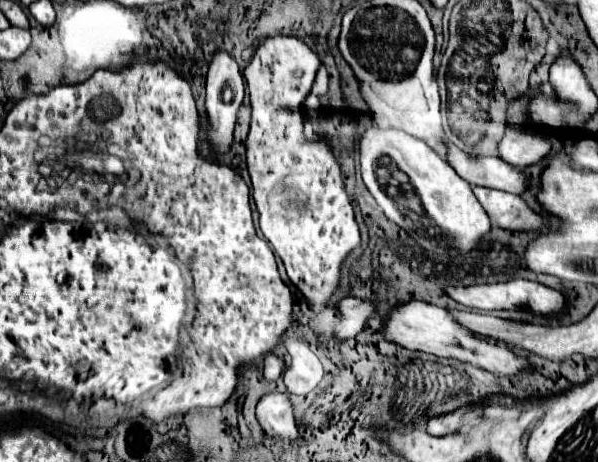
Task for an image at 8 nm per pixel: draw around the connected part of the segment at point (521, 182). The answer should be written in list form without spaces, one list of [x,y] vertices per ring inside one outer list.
[[[450,140],[444,142],[446,162],[472,186],[488,186],[494,190],[504,190],[512,194],[522,194],[528,186],[528,176],[504,164],[504,160],[494,156],[468,156]]]

